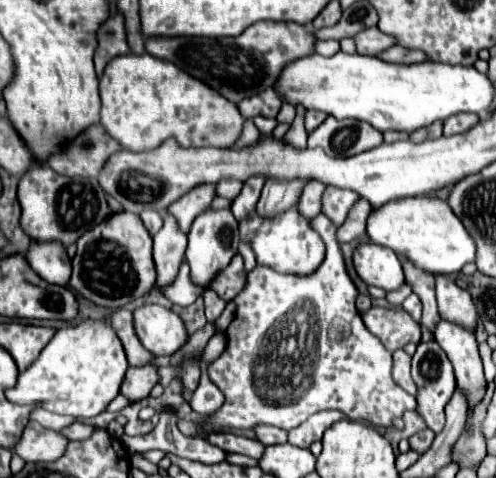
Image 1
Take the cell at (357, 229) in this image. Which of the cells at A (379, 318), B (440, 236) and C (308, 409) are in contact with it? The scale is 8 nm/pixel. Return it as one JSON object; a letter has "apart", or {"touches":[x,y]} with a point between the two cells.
{"A":"apart","B":{"touches":[366,221]},"C":{"touches":[335,236]}}

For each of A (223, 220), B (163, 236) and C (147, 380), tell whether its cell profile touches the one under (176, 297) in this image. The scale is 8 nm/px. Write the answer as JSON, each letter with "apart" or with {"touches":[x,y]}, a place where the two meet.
{"A":{"touches":[190,277]},"B":{"touches":[174,279]},"C":"apart"}

